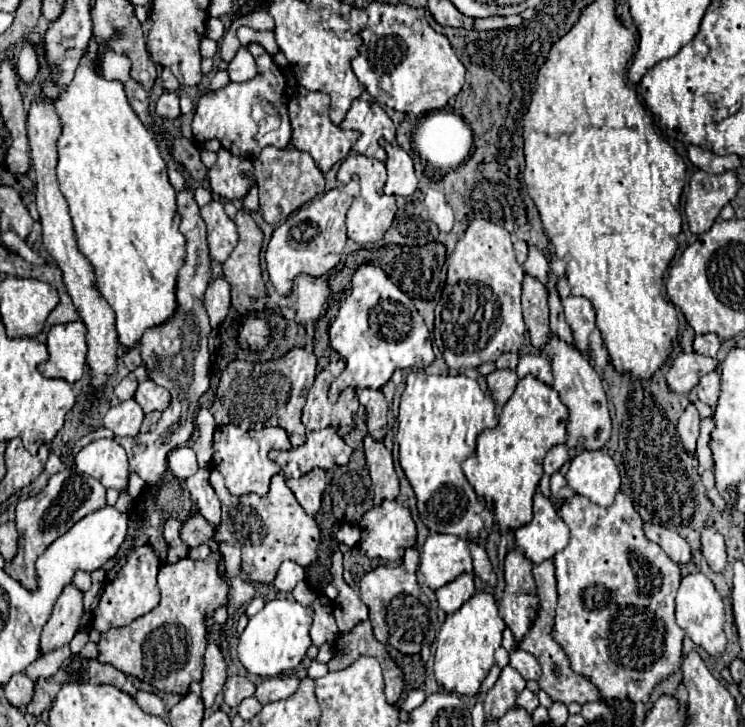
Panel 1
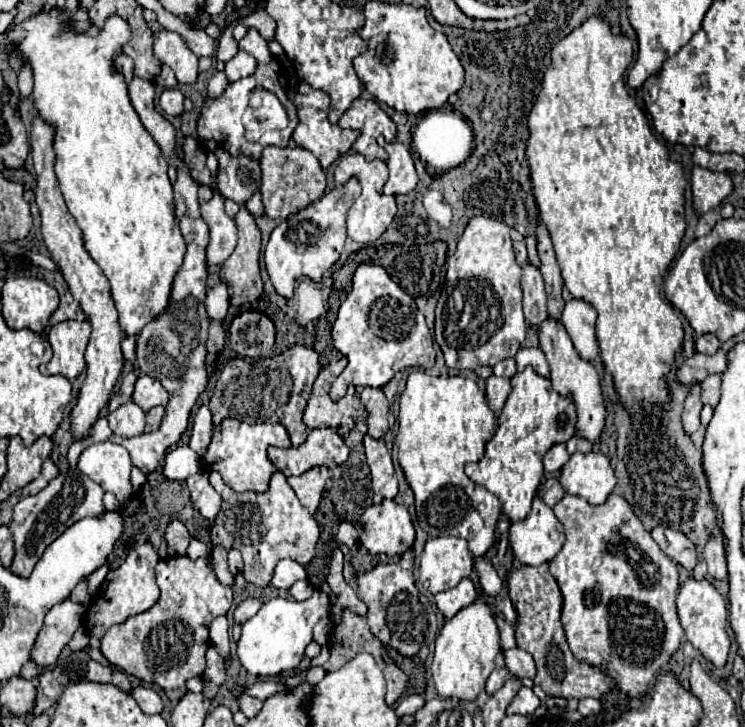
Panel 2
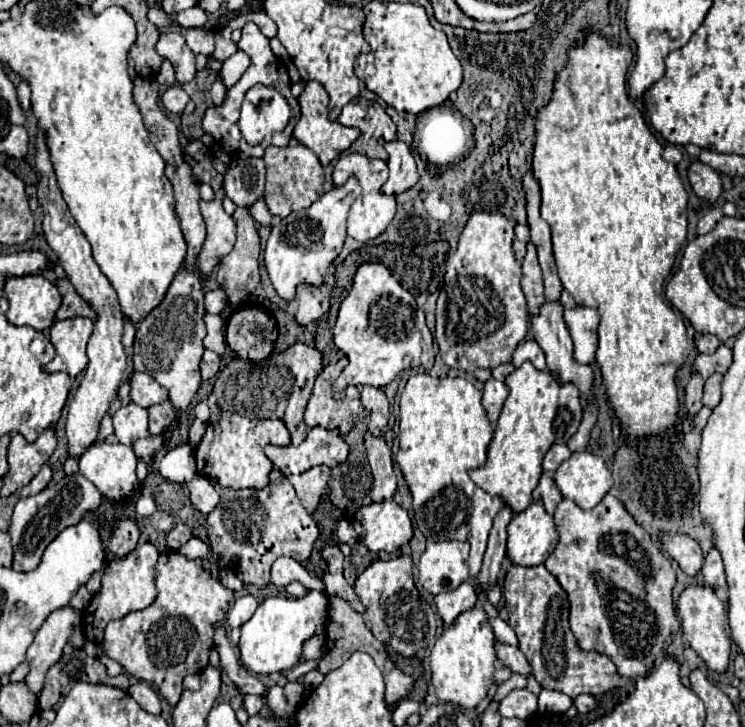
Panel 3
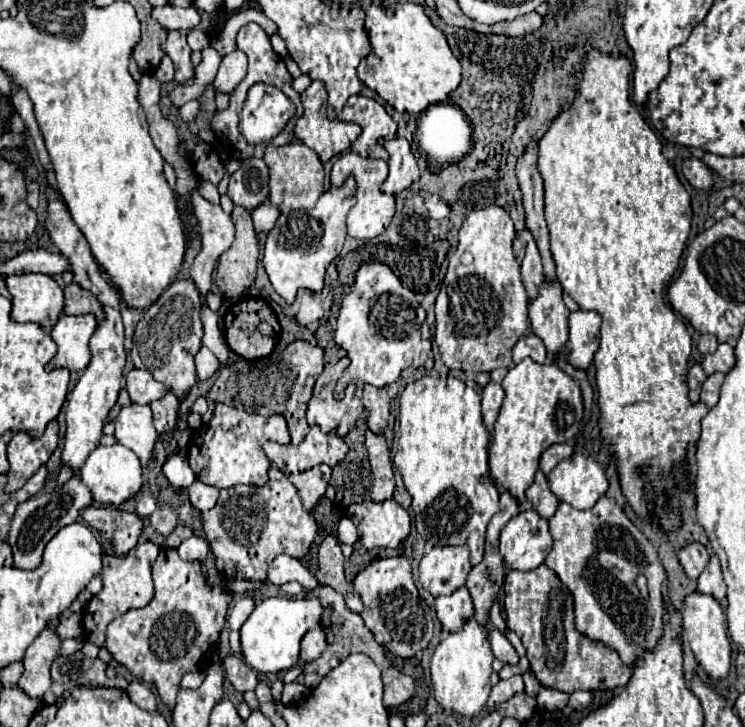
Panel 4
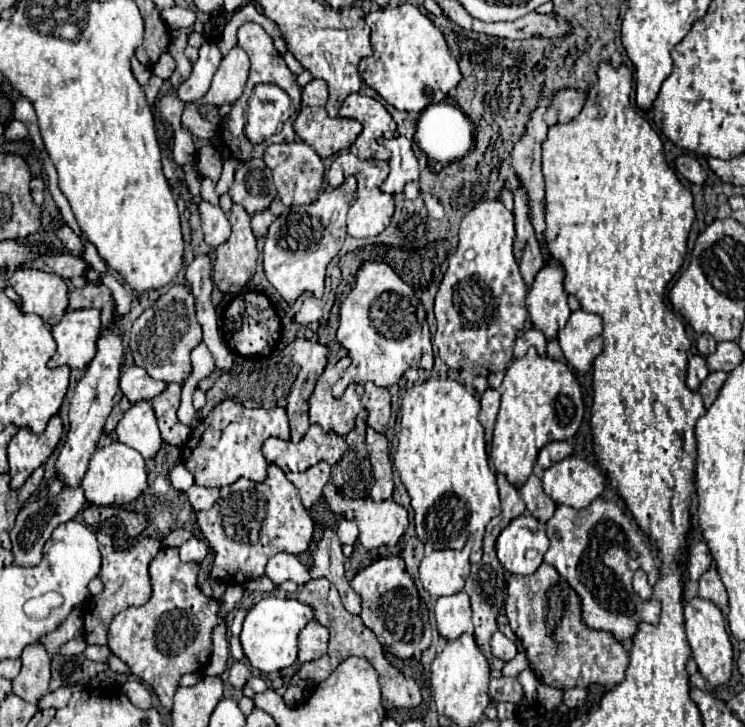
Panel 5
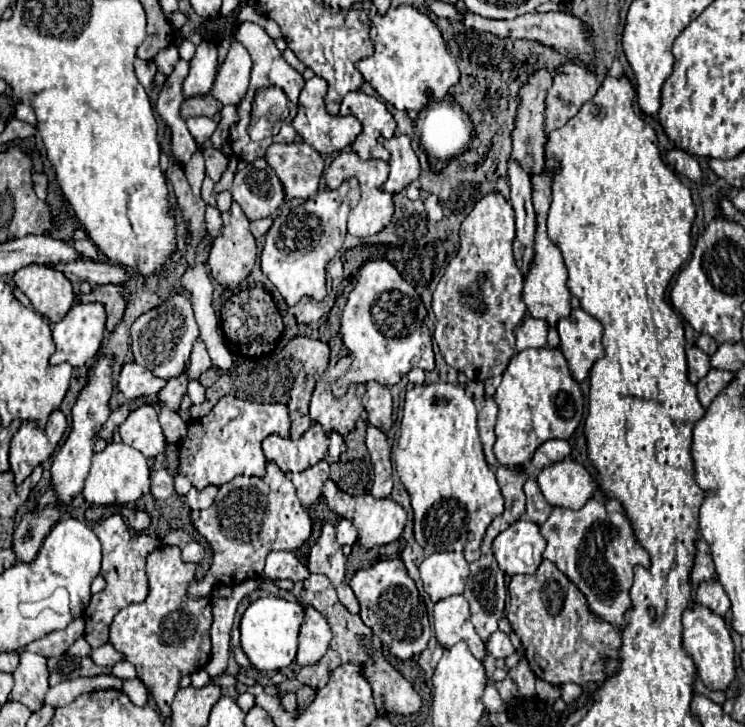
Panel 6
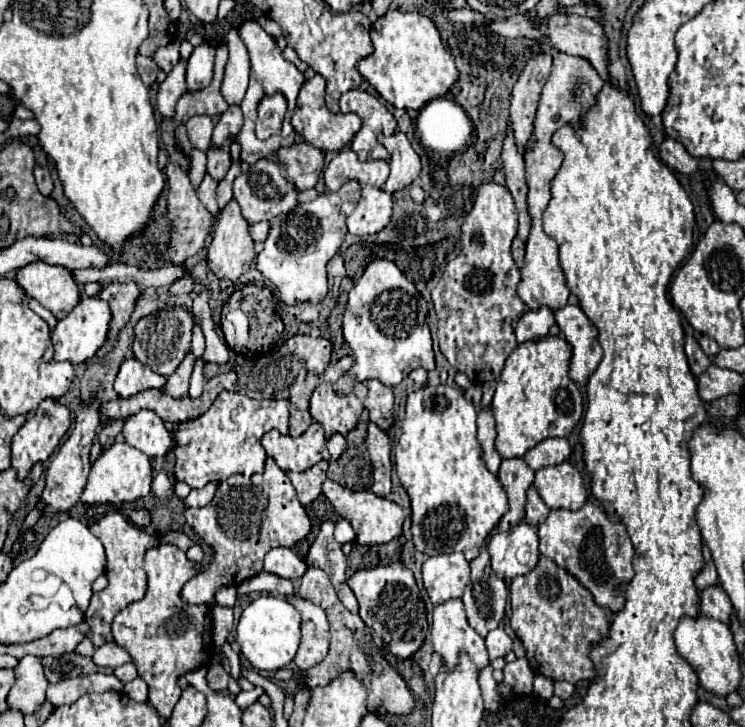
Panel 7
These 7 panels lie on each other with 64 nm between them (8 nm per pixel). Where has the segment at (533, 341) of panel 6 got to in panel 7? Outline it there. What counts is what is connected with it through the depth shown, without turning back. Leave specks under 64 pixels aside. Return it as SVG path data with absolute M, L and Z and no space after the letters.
M542 308L538 312L530 312L530 310L524 312L520 316L516 328L514 328L518 344L532 342L532 340L542 340L548 334L550 324L554 324L554 314L548 308Z

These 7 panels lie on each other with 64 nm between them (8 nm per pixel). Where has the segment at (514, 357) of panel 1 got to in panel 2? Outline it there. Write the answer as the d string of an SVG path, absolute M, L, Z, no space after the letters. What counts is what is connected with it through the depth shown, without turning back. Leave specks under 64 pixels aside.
M504 358L494 366L496 376L514 376L516 374L516 362L514 358Z

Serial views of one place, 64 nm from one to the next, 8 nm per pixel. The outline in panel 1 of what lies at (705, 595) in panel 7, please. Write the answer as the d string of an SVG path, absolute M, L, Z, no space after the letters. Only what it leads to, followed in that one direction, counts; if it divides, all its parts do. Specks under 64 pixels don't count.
M708 524L700 530L700 536L702 536L702 554L708 560L710 568L714 572L722 572L726 568L726 540L724 540L724 536Z

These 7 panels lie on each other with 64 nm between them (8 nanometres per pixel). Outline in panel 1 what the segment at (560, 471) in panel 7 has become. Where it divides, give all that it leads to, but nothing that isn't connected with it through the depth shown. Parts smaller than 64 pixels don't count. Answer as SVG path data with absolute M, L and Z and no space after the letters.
M604 450L580 452L566 472L566 482L572 490L590 498L598 506L610 506L622 484L618 466Z

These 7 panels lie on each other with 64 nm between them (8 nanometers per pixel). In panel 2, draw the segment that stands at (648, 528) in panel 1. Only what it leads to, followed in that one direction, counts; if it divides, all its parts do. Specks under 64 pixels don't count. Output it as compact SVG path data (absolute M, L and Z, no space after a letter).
M654 528L652 538L656 544L680 566L692 570L696 566L696 546L682 534L670 528Z

